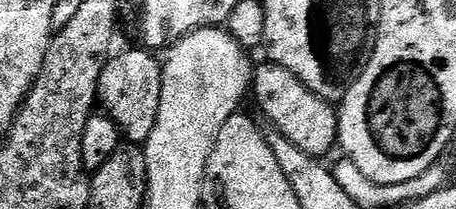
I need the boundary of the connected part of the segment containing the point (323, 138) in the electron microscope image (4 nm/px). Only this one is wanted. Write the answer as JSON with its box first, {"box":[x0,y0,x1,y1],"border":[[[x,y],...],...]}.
{"box":[252,62,340,158],"border":[[[271,62],[255,69],[252,77],[254,96],[260,112],[273,124],[275,131],[284,139],[294,142],[298,150],[310,154],[313,158],[327,157],[331,148],[335,149],[340,134],[340,117],[337,109],[318,94],[314,94],[290,70]]]}

